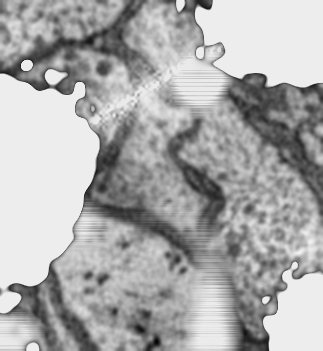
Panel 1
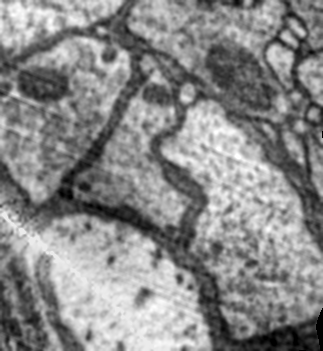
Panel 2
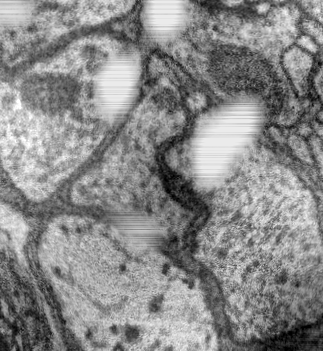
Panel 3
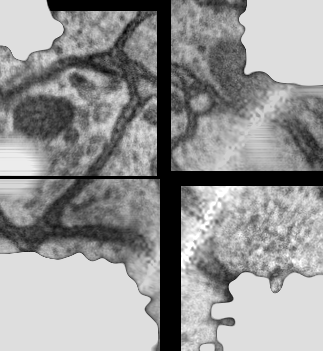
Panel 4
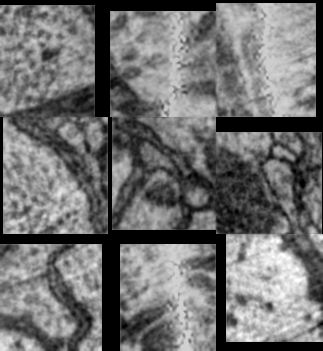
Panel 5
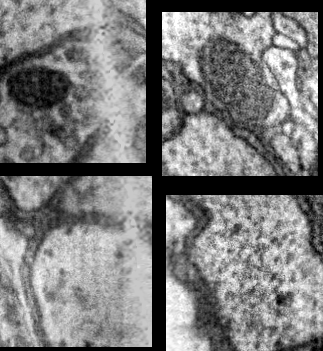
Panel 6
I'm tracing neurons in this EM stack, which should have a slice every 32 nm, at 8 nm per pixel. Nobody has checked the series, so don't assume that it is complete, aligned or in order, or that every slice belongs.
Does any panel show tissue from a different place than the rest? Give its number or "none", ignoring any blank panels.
none

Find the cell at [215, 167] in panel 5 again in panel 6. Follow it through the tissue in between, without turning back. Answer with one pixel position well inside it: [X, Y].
[220, 49]

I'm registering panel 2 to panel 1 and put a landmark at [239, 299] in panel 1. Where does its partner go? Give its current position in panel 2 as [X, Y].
[223, 298]

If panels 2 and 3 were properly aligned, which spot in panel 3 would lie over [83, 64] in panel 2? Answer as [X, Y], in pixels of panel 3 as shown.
[93, 65]

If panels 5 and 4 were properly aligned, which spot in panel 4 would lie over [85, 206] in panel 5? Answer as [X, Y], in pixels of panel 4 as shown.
[321, 216]

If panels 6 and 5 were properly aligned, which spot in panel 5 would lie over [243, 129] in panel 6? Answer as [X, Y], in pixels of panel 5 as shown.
[26, 122]

